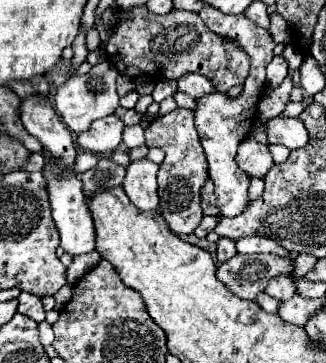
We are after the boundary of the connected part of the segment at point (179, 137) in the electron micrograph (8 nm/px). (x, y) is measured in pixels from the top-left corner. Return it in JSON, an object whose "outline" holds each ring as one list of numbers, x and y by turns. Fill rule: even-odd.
{"outline":[[176,108,166,116,158,116,144,132,146,146,154,146,166,152,166,158,158,170,158,196,162,216,174,234,192,234,202,220,200,190,208,180,206,156,194,128,194,112,186,108]]}

